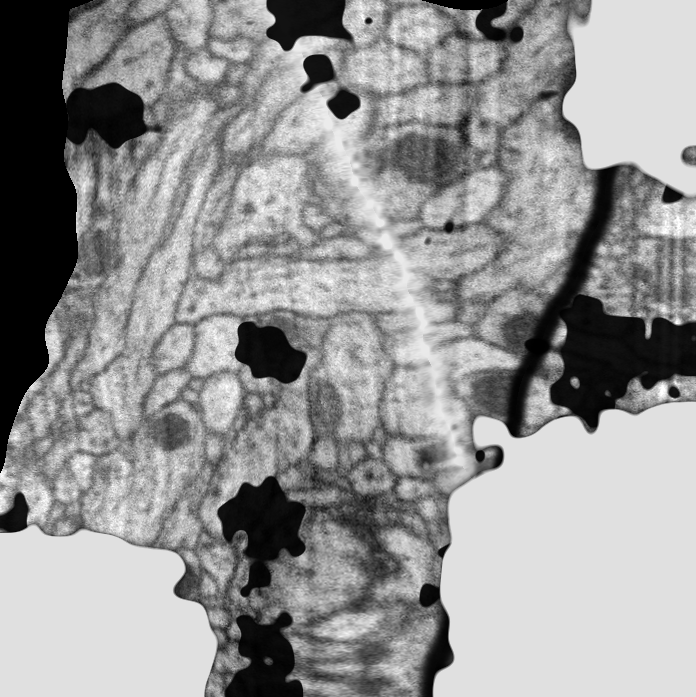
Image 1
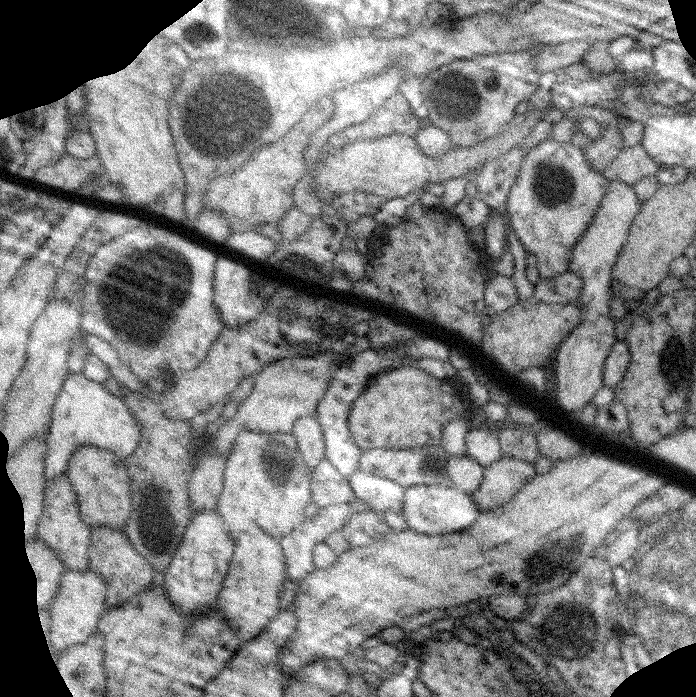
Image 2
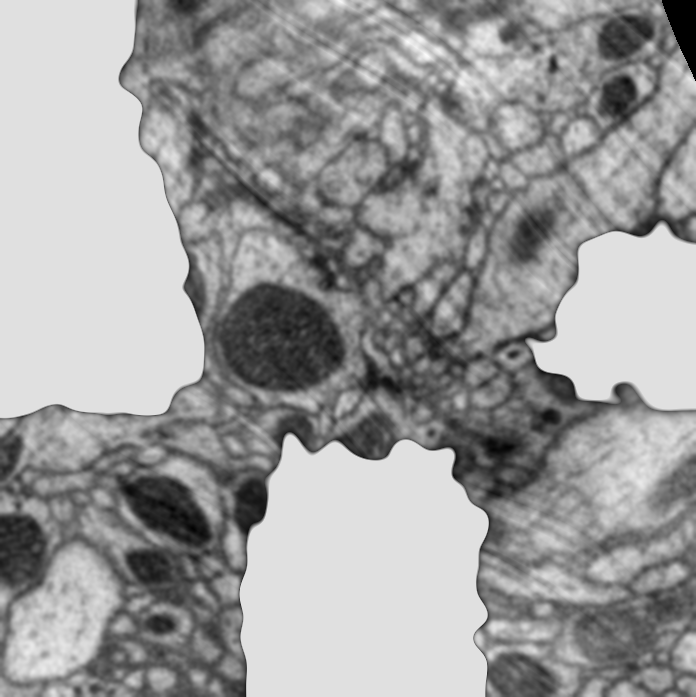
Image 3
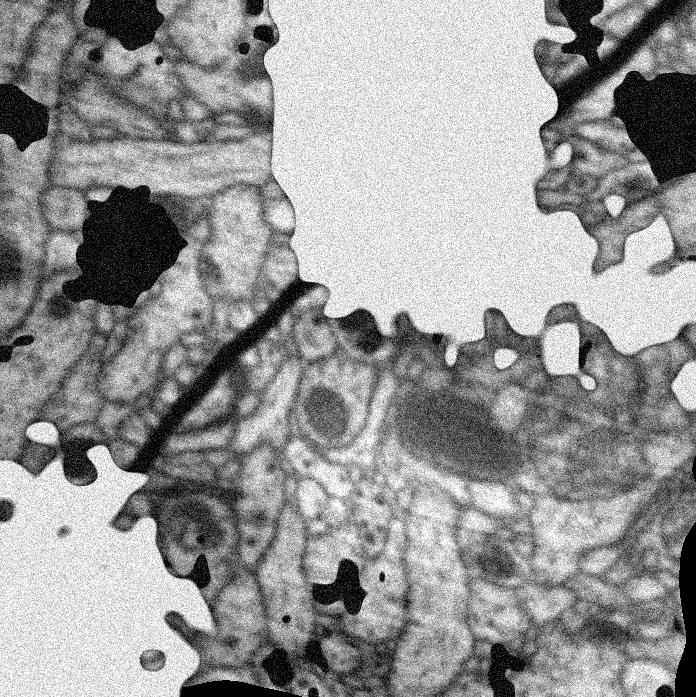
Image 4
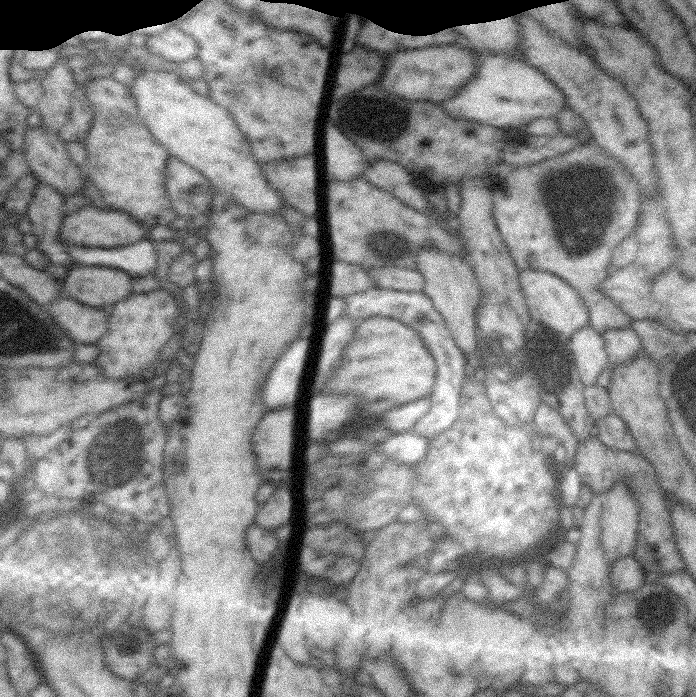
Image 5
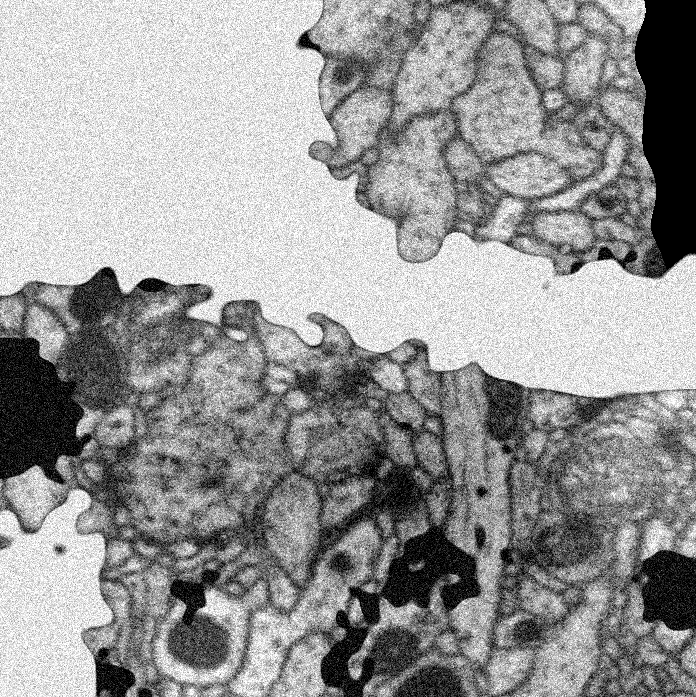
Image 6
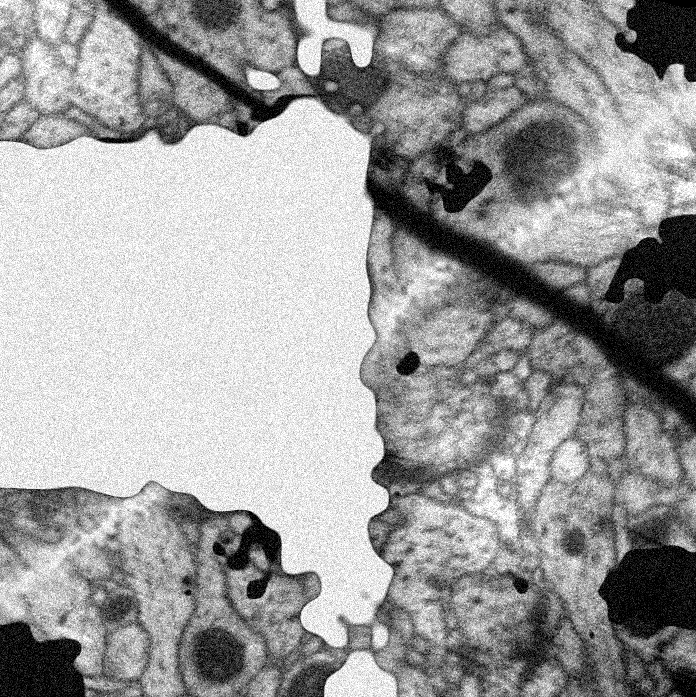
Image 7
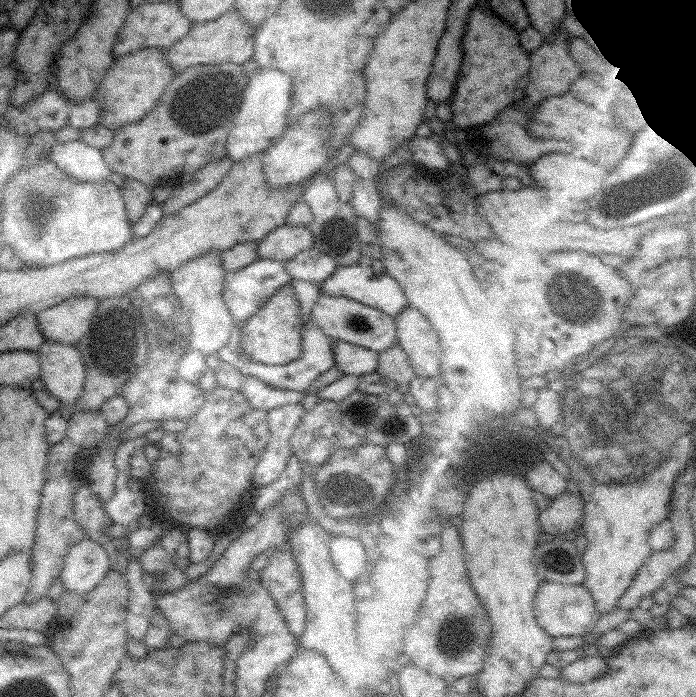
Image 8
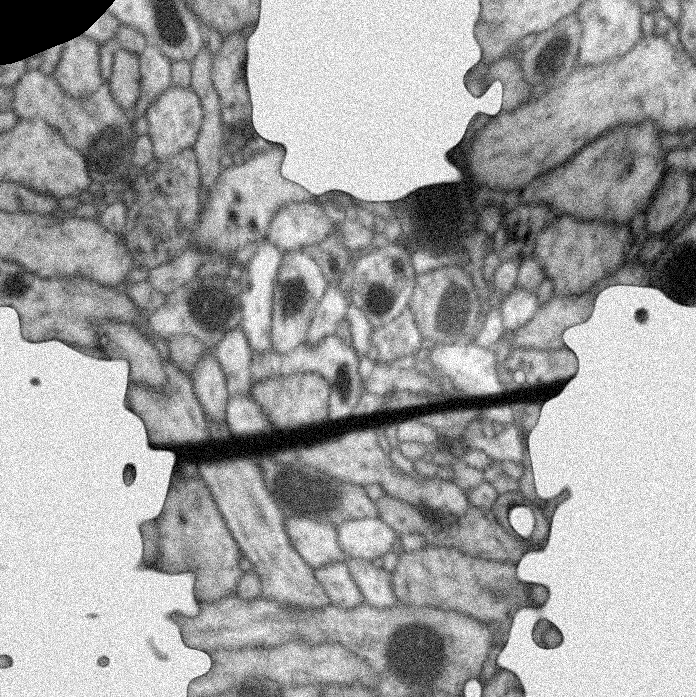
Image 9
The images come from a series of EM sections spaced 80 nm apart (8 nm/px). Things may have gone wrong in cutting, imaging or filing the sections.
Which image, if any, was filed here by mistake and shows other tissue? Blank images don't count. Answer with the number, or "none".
3

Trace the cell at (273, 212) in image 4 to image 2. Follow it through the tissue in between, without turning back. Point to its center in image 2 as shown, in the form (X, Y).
(353, 377)

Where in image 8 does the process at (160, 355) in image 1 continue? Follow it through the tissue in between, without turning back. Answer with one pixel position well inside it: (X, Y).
(24, 333)

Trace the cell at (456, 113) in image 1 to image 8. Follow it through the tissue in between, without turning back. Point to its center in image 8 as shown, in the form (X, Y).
(227, 39)

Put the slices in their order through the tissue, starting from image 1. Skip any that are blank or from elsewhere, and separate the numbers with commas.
1, 4, 9, 8, 7, 5, 2, 6

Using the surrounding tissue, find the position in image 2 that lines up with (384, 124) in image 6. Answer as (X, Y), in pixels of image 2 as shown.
(261, 629)

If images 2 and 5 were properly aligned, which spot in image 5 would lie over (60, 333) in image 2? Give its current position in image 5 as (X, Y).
(604, 114)

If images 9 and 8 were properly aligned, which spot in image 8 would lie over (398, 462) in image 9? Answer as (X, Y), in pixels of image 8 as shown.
(142, 436)

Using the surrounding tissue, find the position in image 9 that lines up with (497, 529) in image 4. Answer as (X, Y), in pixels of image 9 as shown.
(513, 77)

